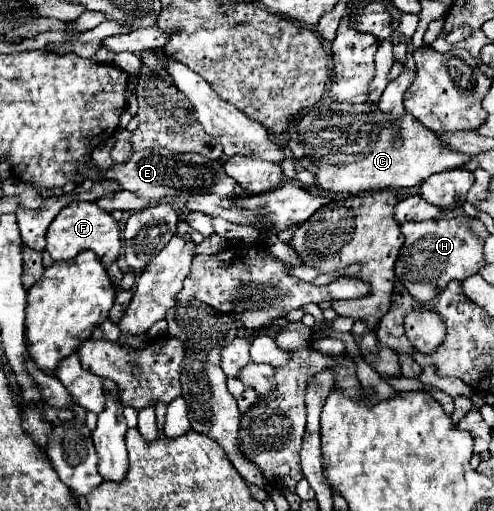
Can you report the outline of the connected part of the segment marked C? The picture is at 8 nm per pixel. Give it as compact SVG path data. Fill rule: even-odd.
M328 104L326 108L312 108L306 112L298 122L298 134L304 144L308 144L308 158L314 160L316 172L316 186L326 192L368 192L368 190L390 190L390 188L412 188L422 184L426 178L438 172L462 168L470 162L470 154L462 154L456 150L446 150L442 142L438 142L432 130L426 130L412 114L398 118L394 124L400 130L402 144L398 146L392 140L392 122L380 110L362 112L352 108L352 112L344 108L334 108ZM330 136L330 152L328 152L328 138Z

